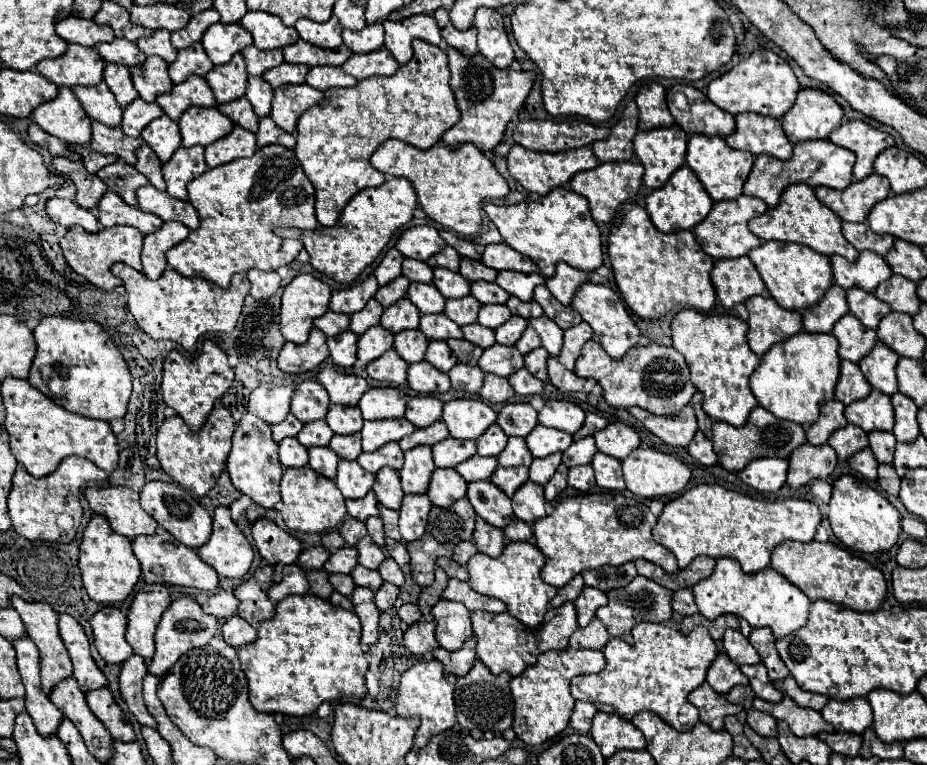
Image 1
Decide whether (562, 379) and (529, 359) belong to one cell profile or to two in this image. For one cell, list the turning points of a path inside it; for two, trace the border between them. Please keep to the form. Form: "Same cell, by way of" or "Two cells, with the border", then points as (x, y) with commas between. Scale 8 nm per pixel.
Two cells, with the border (549, 355), (547, 361), (549, 384)

